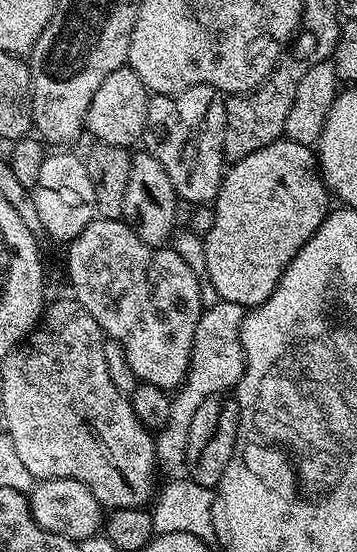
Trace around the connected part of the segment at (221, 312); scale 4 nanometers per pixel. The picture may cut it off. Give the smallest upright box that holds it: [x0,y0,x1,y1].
[154,300,246,475]

